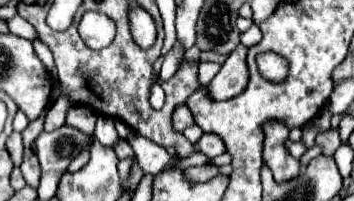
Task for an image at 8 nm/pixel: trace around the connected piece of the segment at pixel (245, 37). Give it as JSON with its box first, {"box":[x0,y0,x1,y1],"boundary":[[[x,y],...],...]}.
{"box":[240,24,262,46],"boundary":[[[254,24],[254,26],[250,26],[246,32],[240,32],[240,42],[244,44],[244,46],[254,46],[254,44],[258,44],[260,42],[260,38],[262,38],[262,32],[260,32],[260,28]]]}

